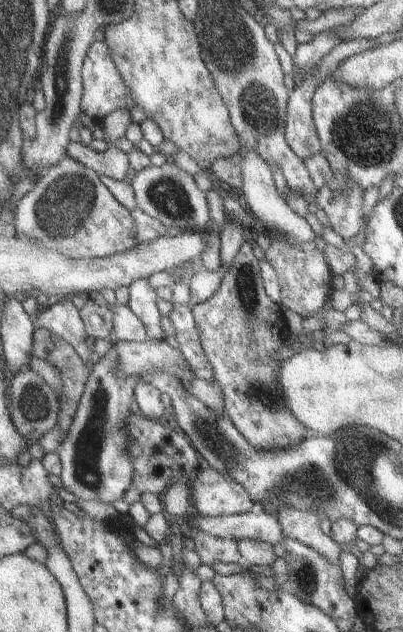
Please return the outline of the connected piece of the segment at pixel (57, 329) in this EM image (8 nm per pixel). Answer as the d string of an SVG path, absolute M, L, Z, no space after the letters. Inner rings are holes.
M69 298L56 301L33 317L33 329L46 329L70 345L82 362L90 359L90 340L84 332L79 311Z

